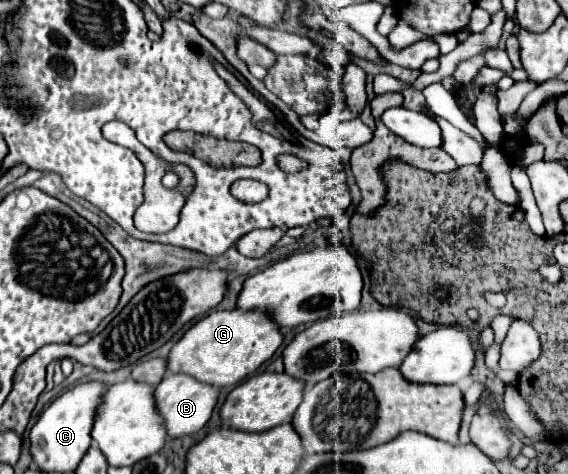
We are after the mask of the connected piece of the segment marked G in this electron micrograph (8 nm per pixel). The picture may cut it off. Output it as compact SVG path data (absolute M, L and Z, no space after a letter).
M212 311L194 323L168 353L168 373L186 373L214 387L238 385L268 361L282 345L282 333L276 323L258 311Z

